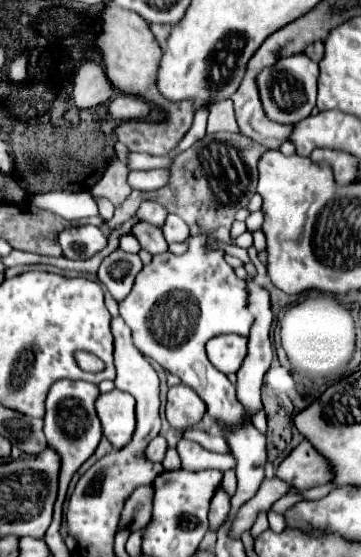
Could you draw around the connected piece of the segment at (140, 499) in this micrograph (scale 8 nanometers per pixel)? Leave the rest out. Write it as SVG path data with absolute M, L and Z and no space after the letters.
M151 485L137 487L123 505L123 513L121 513L117 531L121 529L129 529L131 533L139 531L145 525L145 521L151 519L151 497L153 497Z

